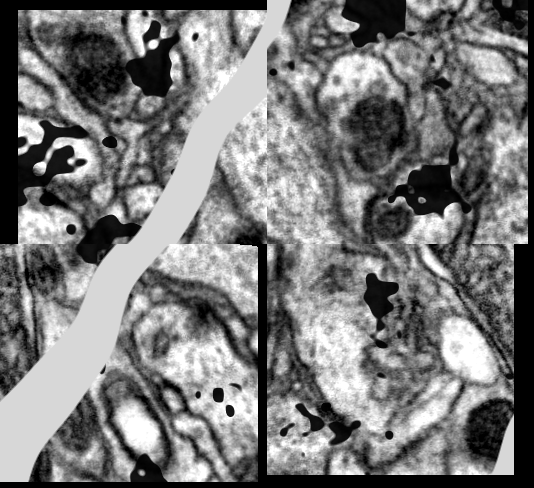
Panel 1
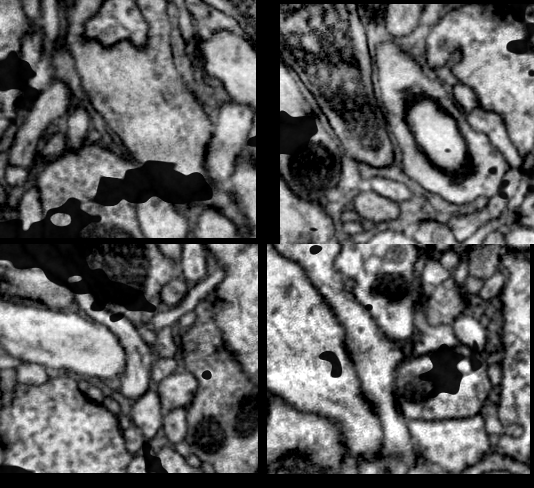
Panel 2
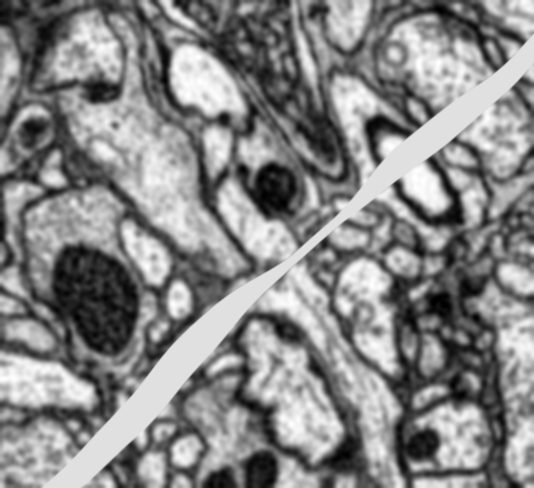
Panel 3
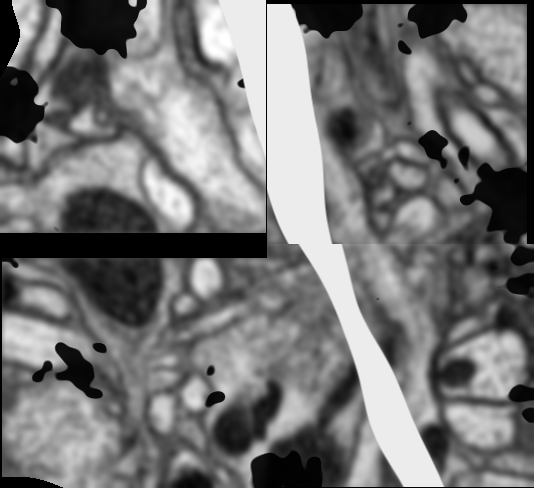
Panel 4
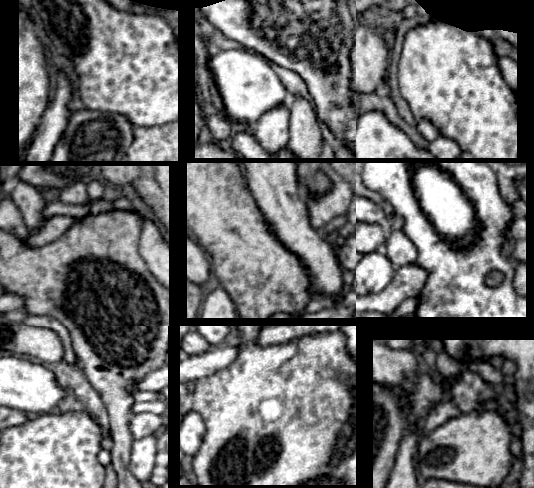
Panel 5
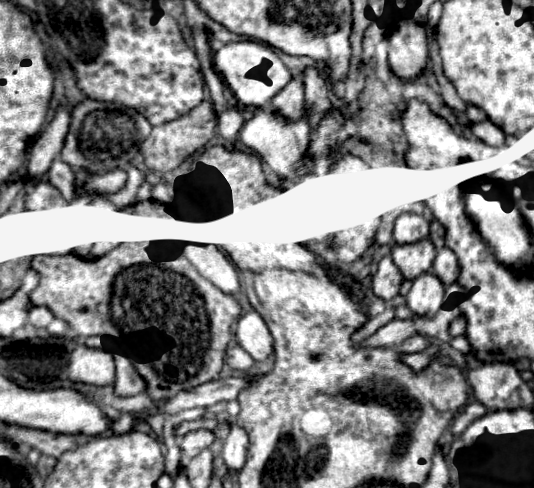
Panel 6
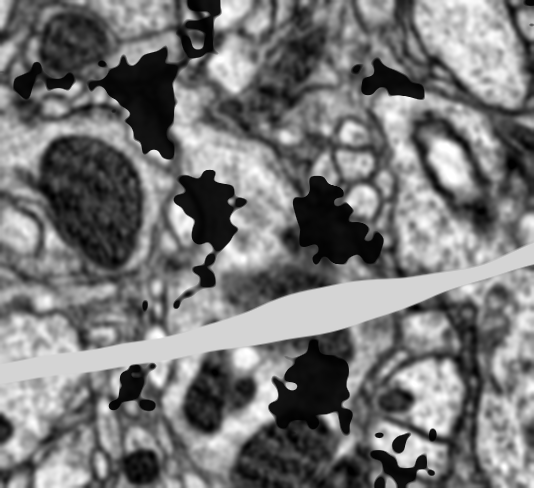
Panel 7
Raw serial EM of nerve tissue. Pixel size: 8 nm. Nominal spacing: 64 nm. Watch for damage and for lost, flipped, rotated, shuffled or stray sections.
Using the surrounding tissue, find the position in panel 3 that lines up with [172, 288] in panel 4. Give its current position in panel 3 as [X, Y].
[150, 315]

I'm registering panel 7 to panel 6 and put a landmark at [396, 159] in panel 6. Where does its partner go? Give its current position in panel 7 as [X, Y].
[352, 97]

